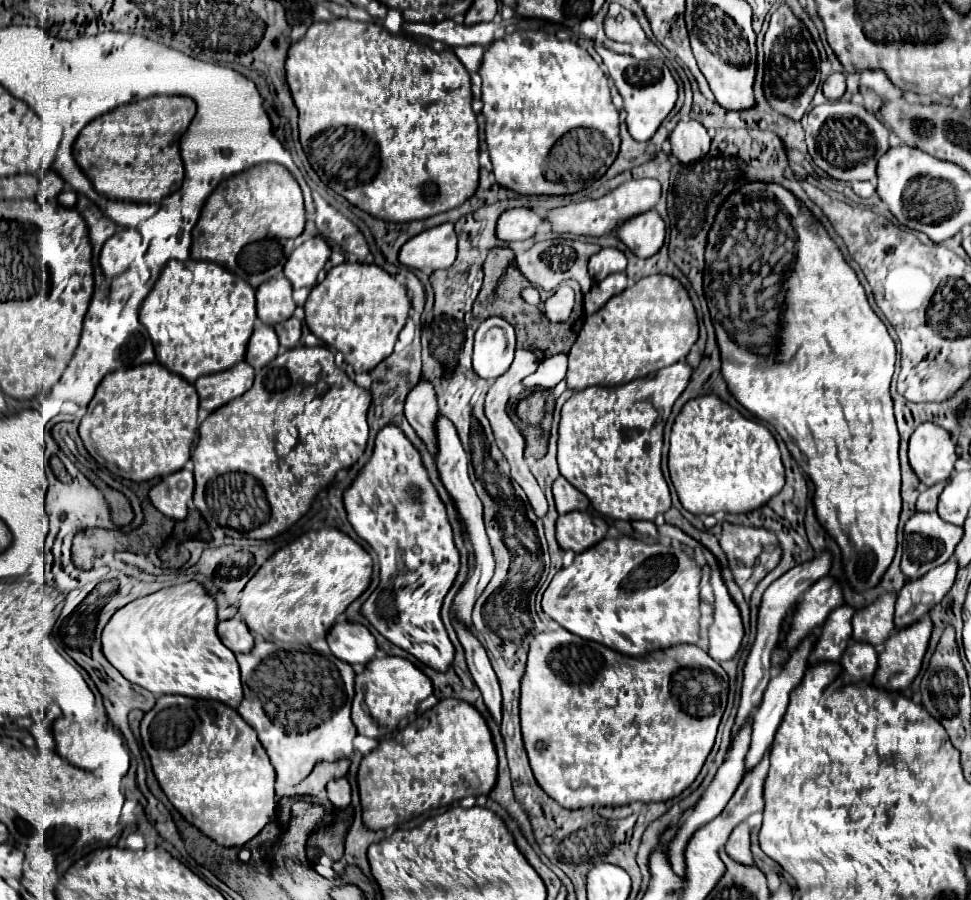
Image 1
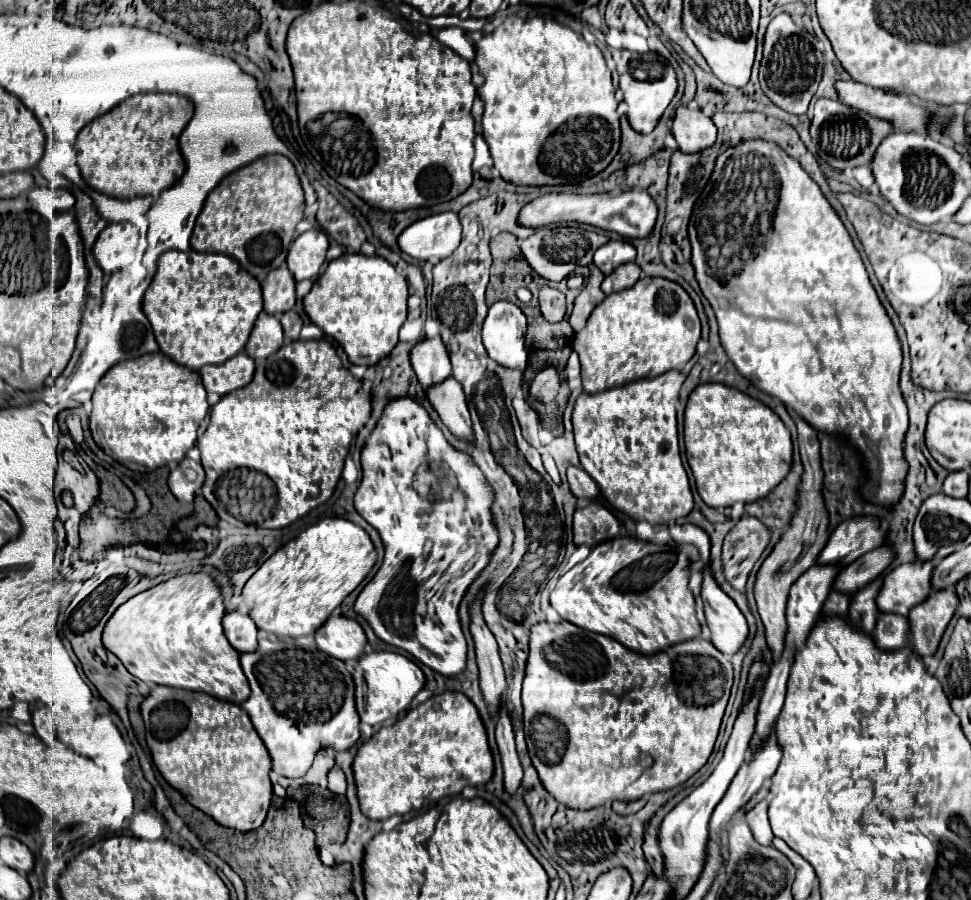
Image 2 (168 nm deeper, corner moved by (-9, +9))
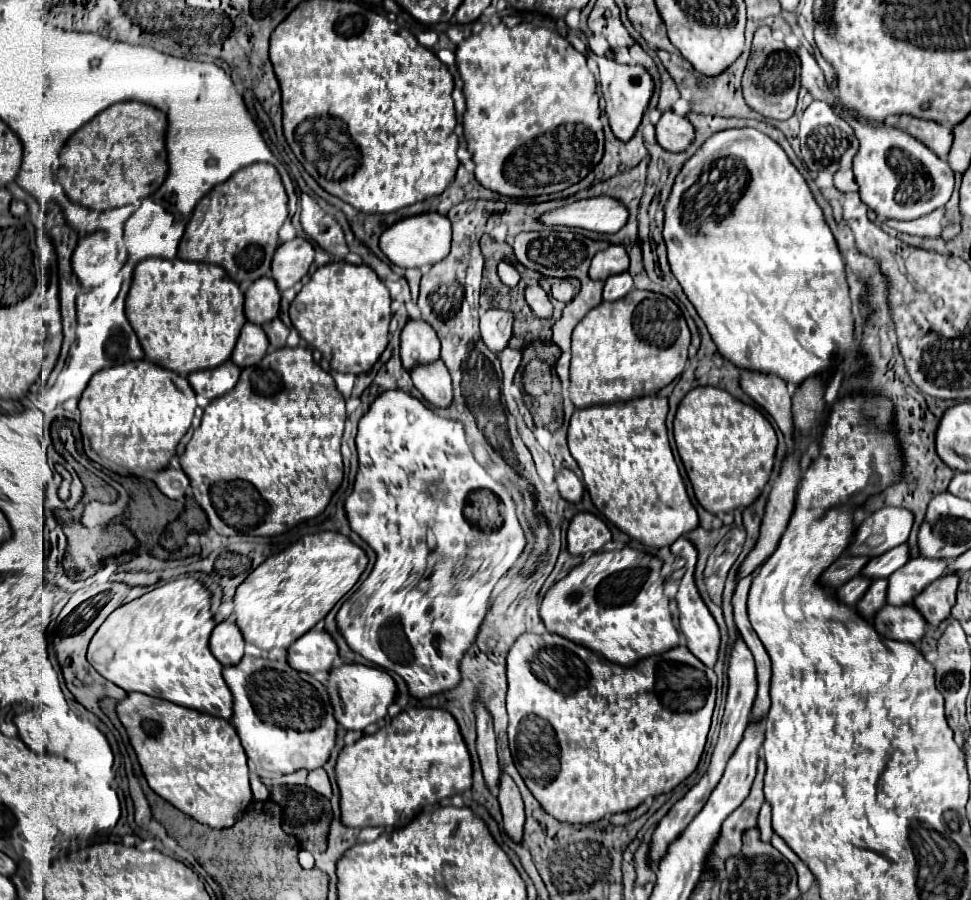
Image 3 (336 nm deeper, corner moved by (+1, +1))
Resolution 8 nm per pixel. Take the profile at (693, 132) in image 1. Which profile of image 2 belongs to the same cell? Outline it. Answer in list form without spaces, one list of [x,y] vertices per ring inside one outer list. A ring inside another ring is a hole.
[[[680,105],[674,115],[672,135],[678,141],[680,151],[696,153],[716,141],[716,125],[704,113]]]

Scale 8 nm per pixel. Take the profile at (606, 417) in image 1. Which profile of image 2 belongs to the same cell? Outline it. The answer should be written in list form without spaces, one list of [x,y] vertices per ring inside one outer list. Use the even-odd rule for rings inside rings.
[[[676,369],[654,379],[634,381],[596,395],[582,393],[576,399],[572,425],[580,463],[586,469],[586,473],[592,475],[592,479],[598,483],[600,493],[606,497],[606,501],[614,509],[632,517],[634,521],[650,521],[654,525],[660,525],[686,517],[694,509],[690,481],[680,459],[676,429],[676,405],[682,383],[684,375]]]

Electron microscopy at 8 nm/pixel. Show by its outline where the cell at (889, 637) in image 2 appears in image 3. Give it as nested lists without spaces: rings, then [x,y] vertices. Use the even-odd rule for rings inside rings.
[[[884,605],[874,615],[874,629],[882,637],[890,637],[892,641],[916,643],[922,639],[926,631],[926,621],[914,609],[914,605],[904,605],[904,607]]]

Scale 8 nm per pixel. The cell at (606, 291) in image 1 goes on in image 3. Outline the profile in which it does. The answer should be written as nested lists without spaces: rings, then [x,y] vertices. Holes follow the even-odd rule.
[[[628,271],[624,273],[618,273],[618,275],[610,275],[606,281],[604,281],[604,301],[616,301],[616,299],[622,299],[630,289],[634,287],[632,283],[632,277]]]

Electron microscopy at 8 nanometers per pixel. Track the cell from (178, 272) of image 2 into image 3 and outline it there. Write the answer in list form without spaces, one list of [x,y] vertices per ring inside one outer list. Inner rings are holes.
[[[144,259],[134,269],[126,317],[140,339],[146,359],[186,377],[192,371],[218,367],[230,357],[246,323],[244,293],[218,265]]]

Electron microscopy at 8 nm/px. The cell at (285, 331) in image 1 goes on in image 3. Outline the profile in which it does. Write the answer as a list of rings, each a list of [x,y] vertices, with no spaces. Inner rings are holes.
[[[276,317],[274,321],[270,321],[270,323],[266,323],[264,325],[264,331],[266,331],[266,335],[268,335],[268,339],[270,339],[270,345],[272,347],[284,347],[286,345],[286,337],[288,337],[288,327]]]

